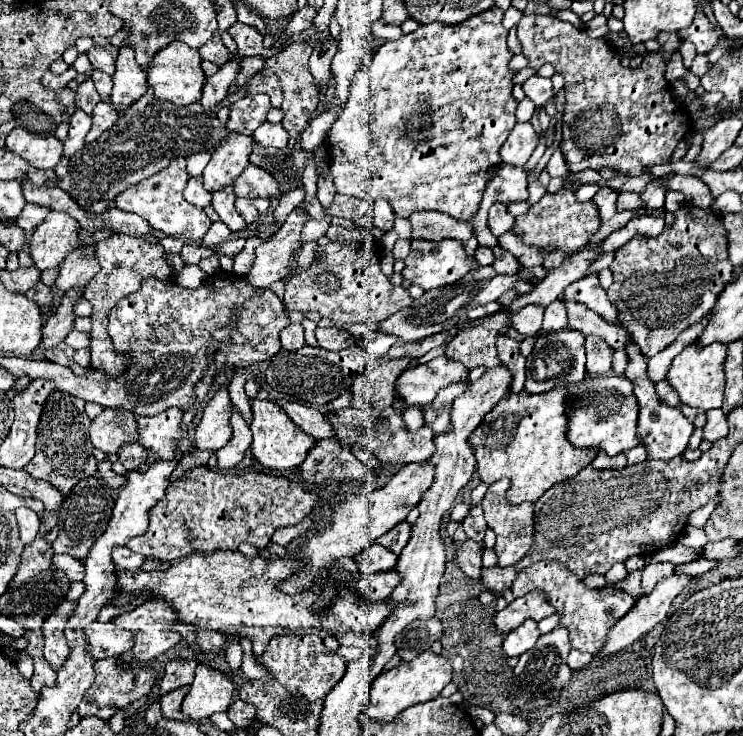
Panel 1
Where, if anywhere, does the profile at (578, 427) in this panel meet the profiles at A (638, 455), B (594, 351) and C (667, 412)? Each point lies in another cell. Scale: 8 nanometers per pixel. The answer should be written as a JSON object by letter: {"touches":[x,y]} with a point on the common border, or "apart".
{"A":{"touches":[631,447]},"B":{"touches":[600,376]},"C":{"touches":[637,407]}}

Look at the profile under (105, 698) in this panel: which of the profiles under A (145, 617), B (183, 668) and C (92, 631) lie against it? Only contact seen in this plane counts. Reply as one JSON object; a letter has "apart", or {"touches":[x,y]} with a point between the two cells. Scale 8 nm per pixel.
{"A":{"touches":[140,665]},"B":{"touches":[155,682]},"C":{"touches":[107,657]}}

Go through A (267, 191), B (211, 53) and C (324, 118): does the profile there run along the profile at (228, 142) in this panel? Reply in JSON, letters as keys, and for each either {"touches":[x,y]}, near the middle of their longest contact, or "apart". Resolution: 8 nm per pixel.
{"A":{"touches":[239,173]},"B":"apart","C":"apart"}

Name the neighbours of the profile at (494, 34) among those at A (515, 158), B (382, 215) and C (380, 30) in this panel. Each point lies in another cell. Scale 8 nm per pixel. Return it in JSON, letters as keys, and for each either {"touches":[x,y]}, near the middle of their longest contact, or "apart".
{"A":{"touches":[504,142]},"B":{"touches":[388,203]},"C":{"touches":[393,40]}}

